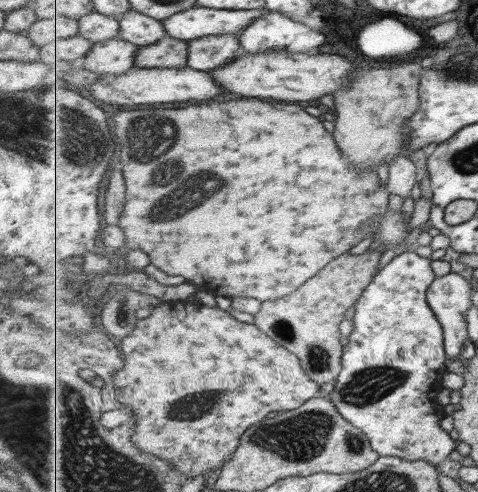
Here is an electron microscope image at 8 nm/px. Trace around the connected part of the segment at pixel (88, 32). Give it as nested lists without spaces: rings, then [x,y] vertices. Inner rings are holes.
[[[97,11],[81,17],[79,35],[94,43],[113,38],[120,38],[120,20],[117,17],[107,16]]]

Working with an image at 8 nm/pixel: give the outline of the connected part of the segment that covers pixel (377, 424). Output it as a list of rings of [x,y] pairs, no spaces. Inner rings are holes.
[[[413,249],[393,257],[377,273],[355,304],[353,331],[344,347],[344,367],[328,397],[338,412],[368,437],[380,457],[425,460],[433,466],[452,458],[455,454],[453,441],[457,439],[454,433],[444,432],[439,427],[439,421],[446,417],[439,398],[447,352],[444,325],[428,302],[428,290],[435,279],[429,257],[419,256]]]

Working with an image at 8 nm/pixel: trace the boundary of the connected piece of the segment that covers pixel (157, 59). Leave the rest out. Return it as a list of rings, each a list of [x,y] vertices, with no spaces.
[[[165,36],[163,39],[142,46],[135,57],[135,67],[139,68],[185,68],[188,67],[189,42]]]

